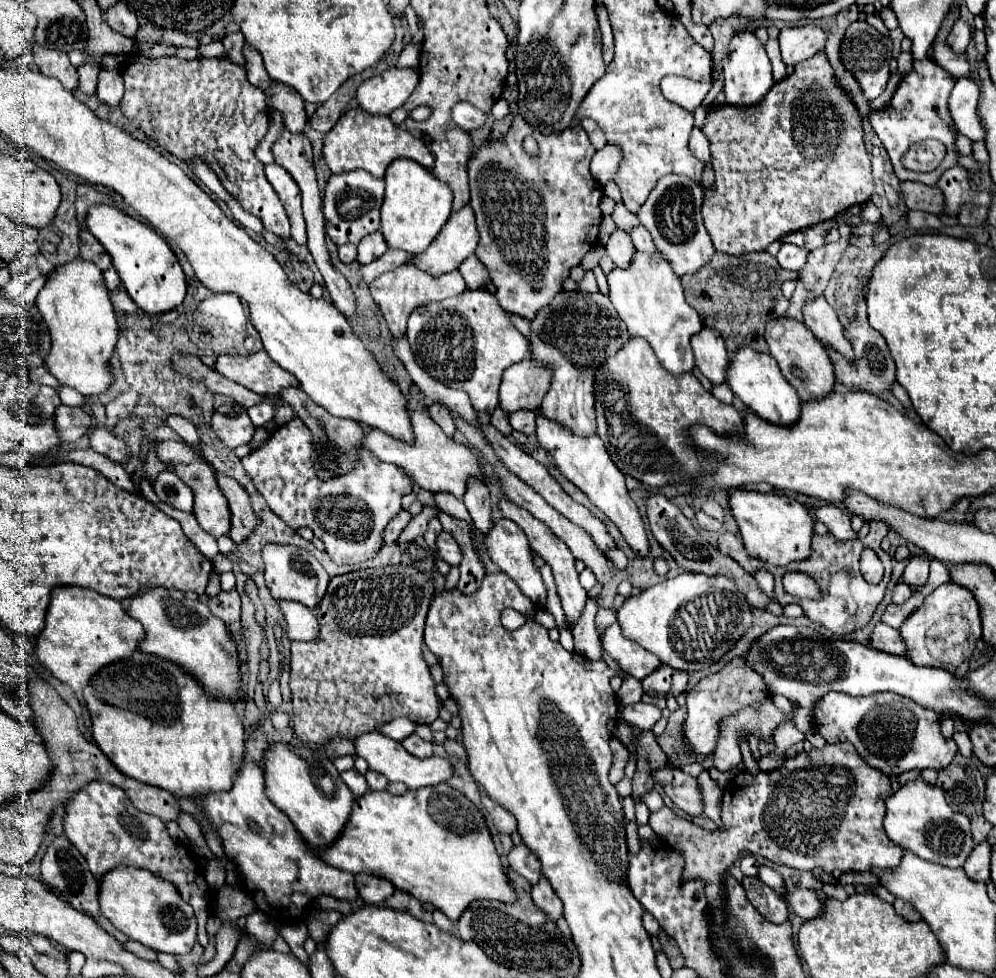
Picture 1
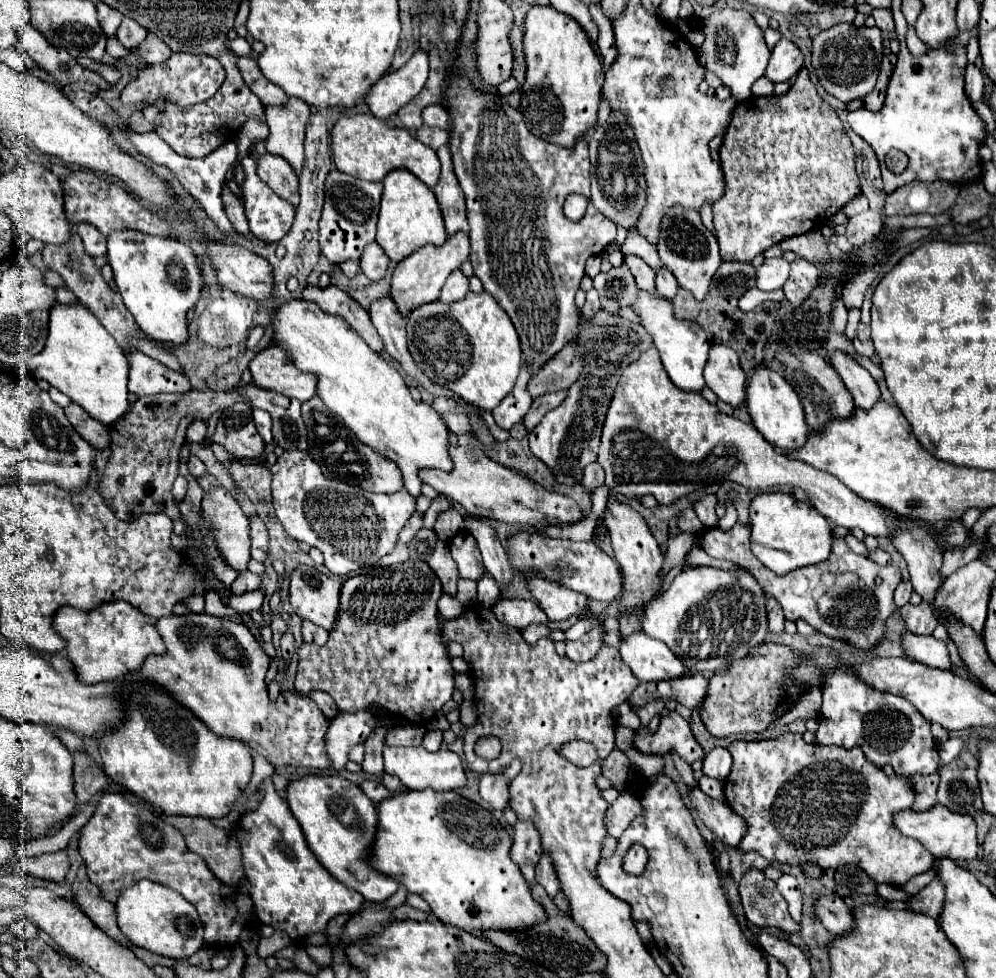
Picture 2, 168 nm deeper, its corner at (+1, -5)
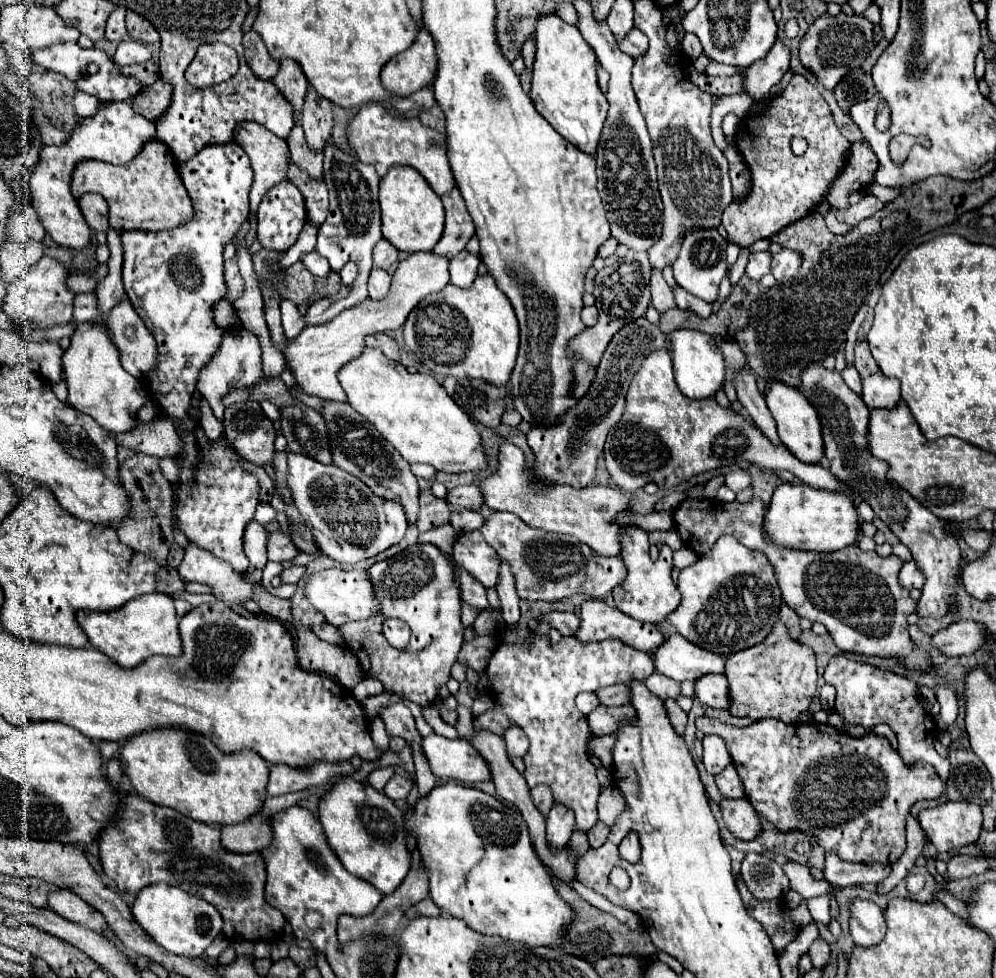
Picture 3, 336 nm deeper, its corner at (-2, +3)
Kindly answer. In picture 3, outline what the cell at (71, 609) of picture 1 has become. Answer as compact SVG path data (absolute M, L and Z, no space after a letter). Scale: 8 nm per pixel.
M161 592L139 596L137 600L125 602L121 608L111 612L79 610L77 624L87 634L93 648L105 652L121 668L133 668L153 654L177 656L181 654L181 640L177 630L177 614L173 598Z

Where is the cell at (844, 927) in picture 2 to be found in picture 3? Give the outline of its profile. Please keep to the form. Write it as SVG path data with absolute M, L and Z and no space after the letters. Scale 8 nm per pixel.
M855 898L849 902L849 932L859 946L875 946L885 936L885 920L883 910L871 902Z

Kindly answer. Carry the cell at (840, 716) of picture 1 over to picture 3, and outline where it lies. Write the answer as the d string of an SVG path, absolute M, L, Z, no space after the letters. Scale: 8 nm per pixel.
M833 656L823 674L825 682L837 690L835 712L843 718L843 728L847 726L863 726L871 728L875 724L887 724L899 742L901 758L907 764L927 762L937 770L937 776L945 782L949 776L949 760L943 760L935 750L937 726L933 716L921 706L917 696L917 682L895 674L891 670L881 670L877 666L849 660L845 656Z

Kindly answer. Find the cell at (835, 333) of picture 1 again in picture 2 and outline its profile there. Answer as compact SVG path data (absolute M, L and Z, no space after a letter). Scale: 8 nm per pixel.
M836 350L832 354L832 366L840 374L844 386L854 398L854 404L862 410L870 410L880 400L880 388L866 368L862 368L854 358Z

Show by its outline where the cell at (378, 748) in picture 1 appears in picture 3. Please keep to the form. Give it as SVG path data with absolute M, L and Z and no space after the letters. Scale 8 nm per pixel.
M431 734L421 740L427 764L437 780L459 782L483 782L489 780L489 766L477 754L477 750L463 738L447 740L439 734Z

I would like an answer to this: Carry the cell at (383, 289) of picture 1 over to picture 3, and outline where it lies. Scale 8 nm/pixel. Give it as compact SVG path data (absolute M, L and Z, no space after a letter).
M461 250L450 262L450 283L459 288L469 288L477 276L479 262L481 260L477 254L469 254L467 250Z

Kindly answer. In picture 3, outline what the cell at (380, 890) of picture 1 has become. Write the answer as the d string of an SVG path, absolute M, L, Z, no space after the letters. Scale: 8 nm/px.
M339 778L333 782L333 786L319 798L319 822L325 830L325 838L331 846L331 850L337 854L341 864L357 878L373 884L381 894L391 894L407 876L411 856L407 852L405 844L405 818L403 812L395 806L391 798L387 798L383 792L377 792L373 786L357 782L355 778Z

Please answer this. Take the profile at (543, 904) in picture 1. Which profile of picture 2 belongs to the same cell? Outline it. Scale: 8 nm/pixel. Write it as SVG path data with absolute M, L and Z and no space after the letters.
M548 852L542 854L542 858L536 866L536 882L542 884L546 888L546 892L550 892L552 898L560 890L560 882L558 882L558 876L556 876L556 870L554 870L554 864L552 864L552 858L548 856Z

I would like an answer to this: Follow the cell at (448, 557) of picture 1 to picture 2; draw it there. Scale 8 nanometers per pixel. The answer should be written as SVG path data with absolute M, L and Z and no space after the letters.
M462 532L462 534L454 536L448 544L448 550L450 550L454 562L458 564L458 570L460 570L462 578L478 582L484 576L486 568L482 564L482 556L480 556L478 544L476 544L472 534Z

